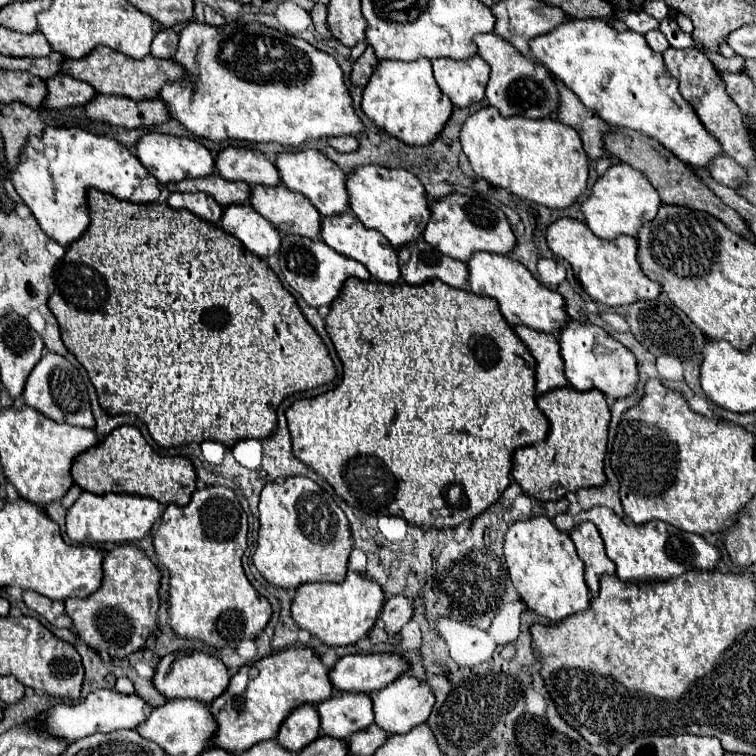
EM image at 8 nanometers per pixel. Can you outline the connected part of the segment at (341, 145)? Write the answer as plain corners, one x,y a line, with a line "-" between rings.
337,136
337,138
327,138
327,144
339,152
353,152
357,150
359,142
353,136

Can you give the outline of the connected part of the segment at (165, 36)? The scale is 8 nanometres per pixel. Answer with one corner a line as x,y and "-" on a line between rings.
161,30
153,40
151,54
157,58
171,58
175,56
177,46
179,46
179,34
175,34
173,30

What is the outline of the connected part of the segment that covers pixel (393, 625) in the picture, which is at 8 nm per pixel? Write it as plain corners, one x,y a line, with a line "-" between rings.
395,596
391,598
383,610
381,610
381,620
383,620
383,630
387,634
397,634
409,620
411,620
411,602
405,596

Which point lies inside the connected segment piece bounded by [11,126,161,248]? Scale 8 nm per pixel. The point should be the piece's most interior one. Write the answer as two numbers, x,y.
53,180

